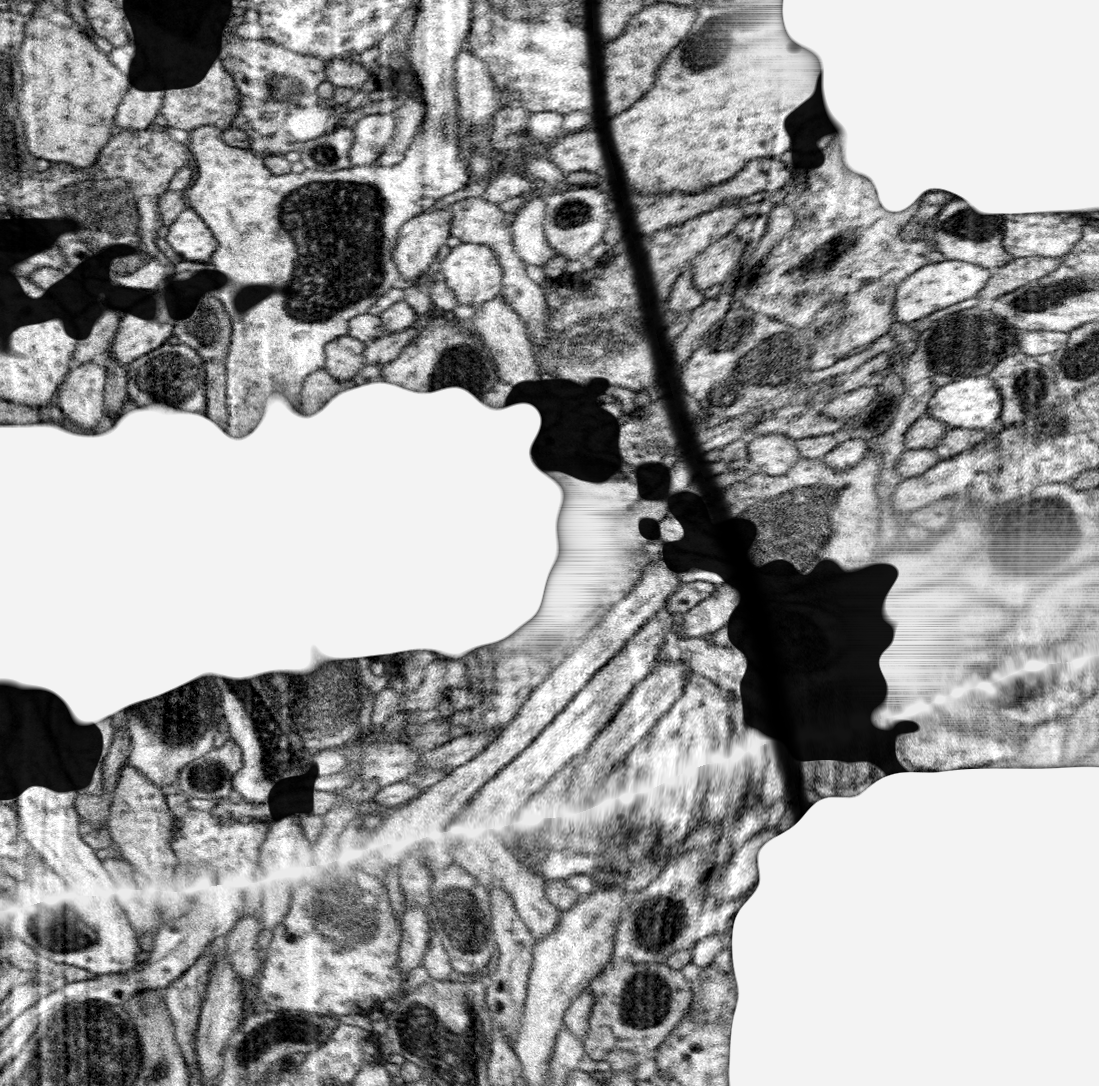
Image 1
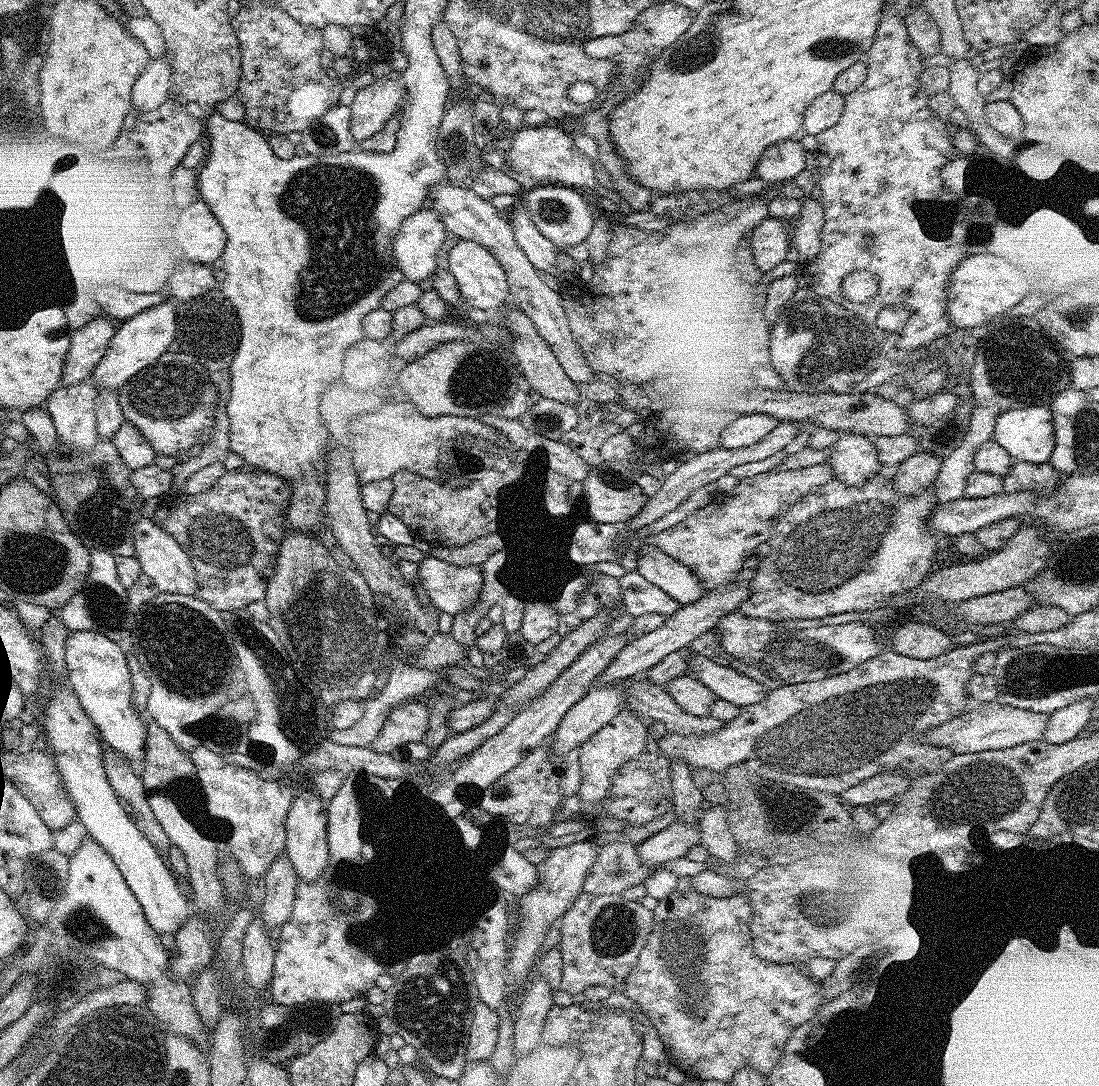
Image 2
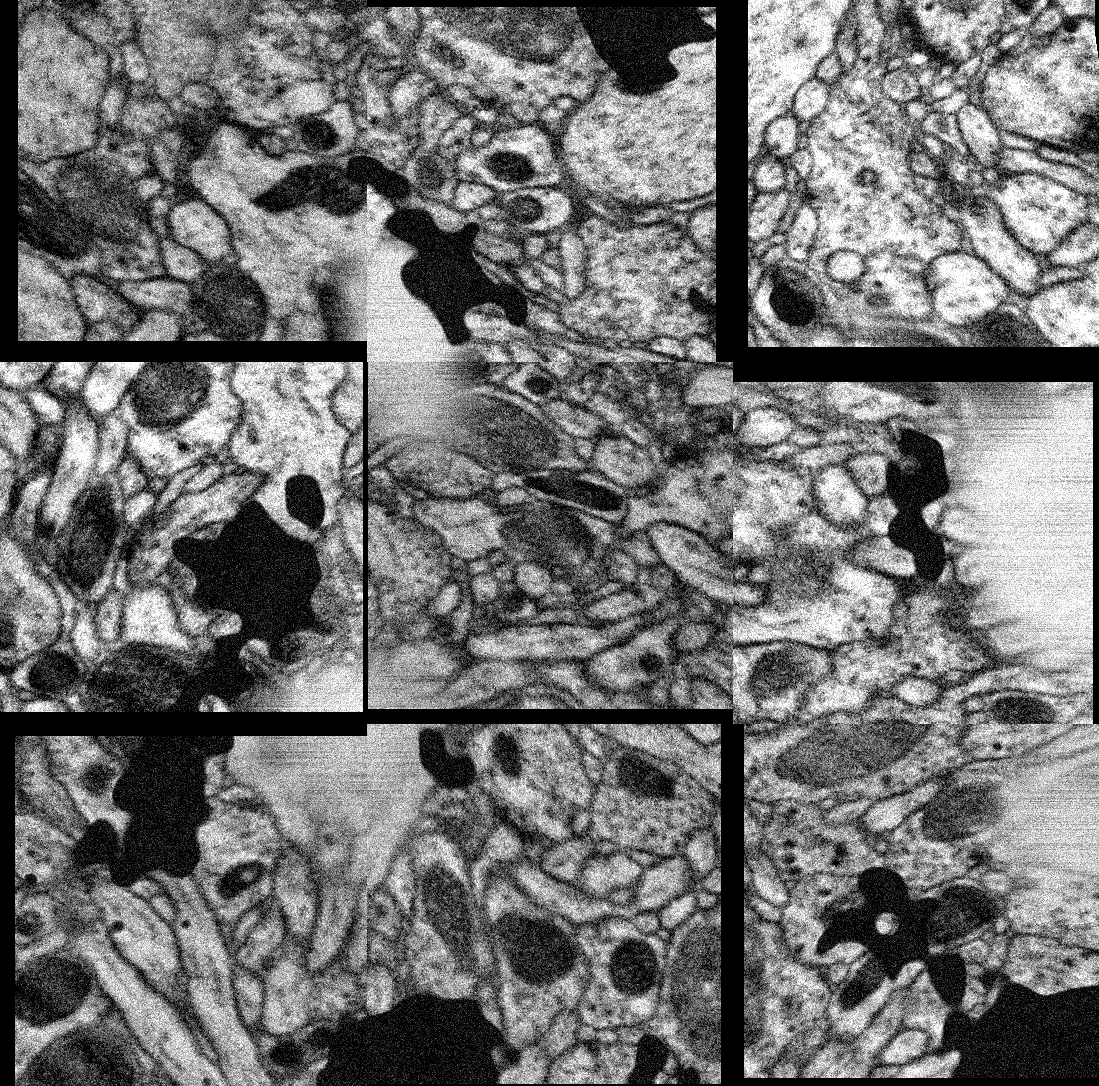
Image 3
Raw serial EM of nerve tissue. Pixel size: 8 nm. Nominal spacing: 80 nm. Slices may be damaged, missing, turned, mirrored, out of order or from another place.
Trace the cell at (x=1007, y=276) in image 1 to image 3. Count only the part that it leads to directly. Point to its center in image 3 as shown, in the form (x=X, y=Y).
(x=1089, y=242)

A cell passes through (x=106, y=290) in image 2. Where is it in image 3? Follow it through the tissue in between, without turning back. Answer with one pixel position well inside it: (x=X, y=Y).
(x=168, y=294)

